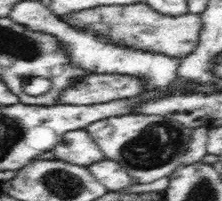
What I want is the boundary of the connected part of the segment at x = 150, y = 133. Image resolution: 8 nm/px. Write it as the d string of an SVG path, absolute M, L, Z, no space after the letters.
M127 114L115 116L87 126L89 136L101 148L105 159L117 162L133 181L149 184L169 177L180 165L183 154L189 148L193 129L169 120L168 117Z

